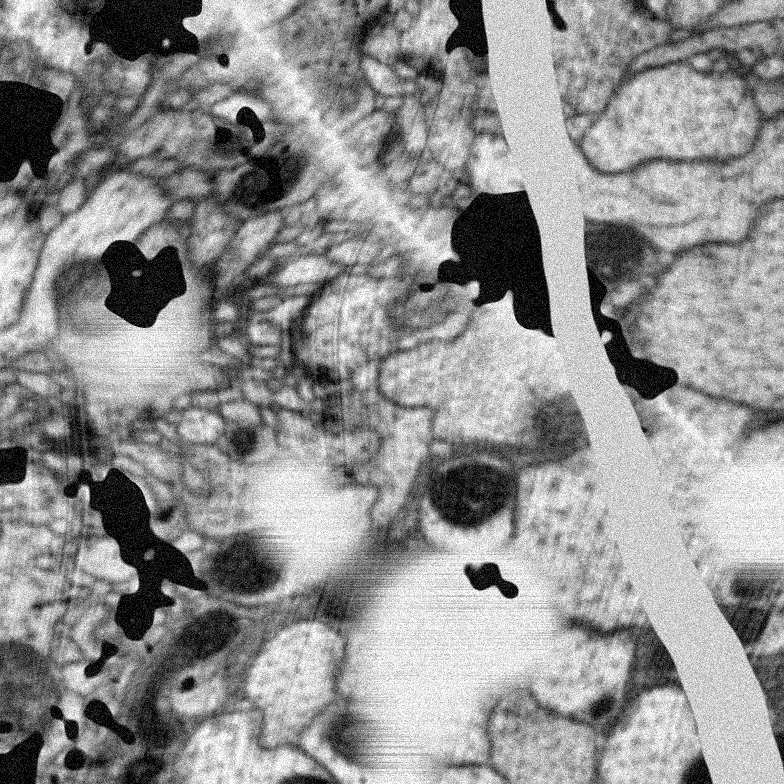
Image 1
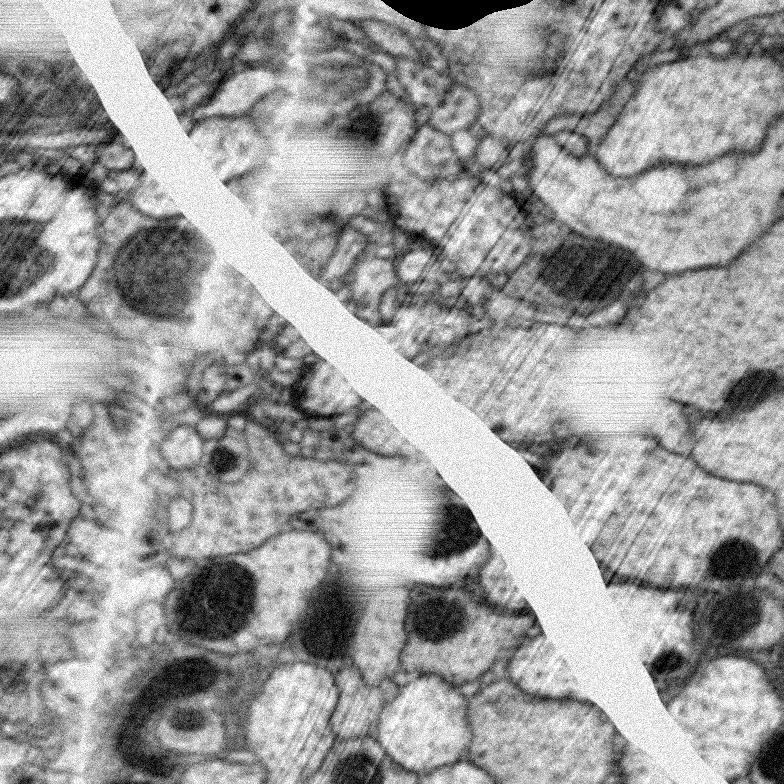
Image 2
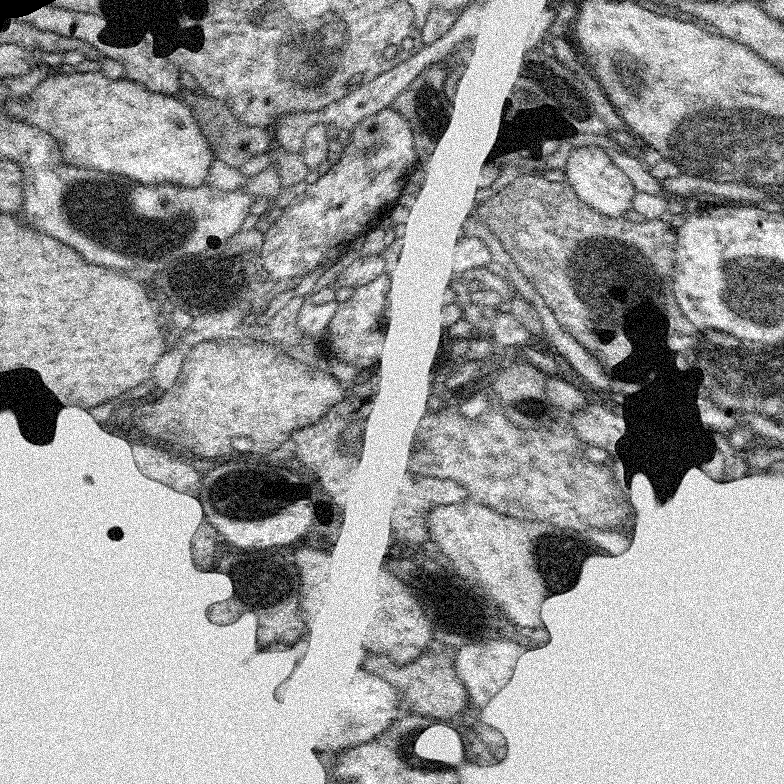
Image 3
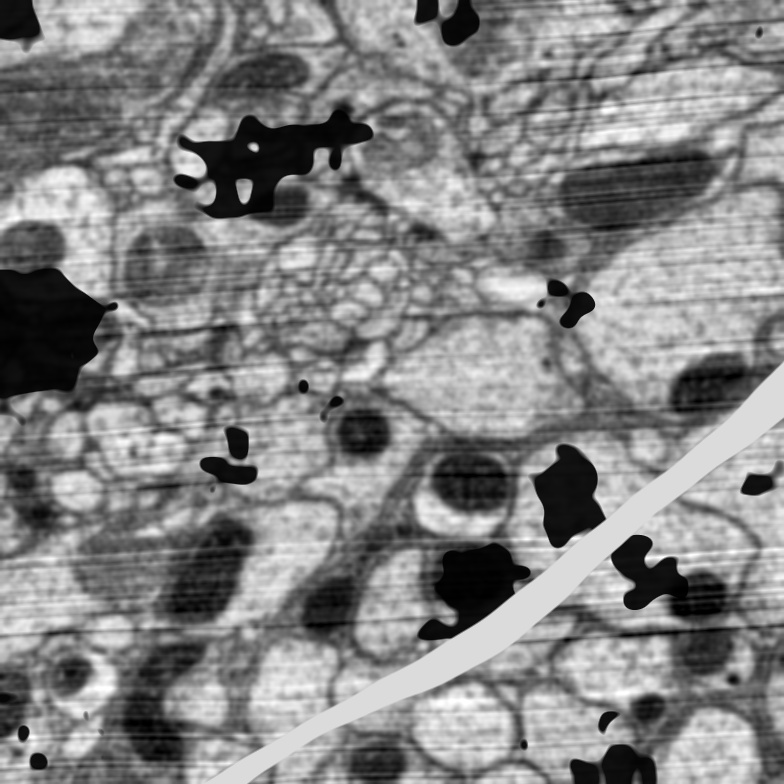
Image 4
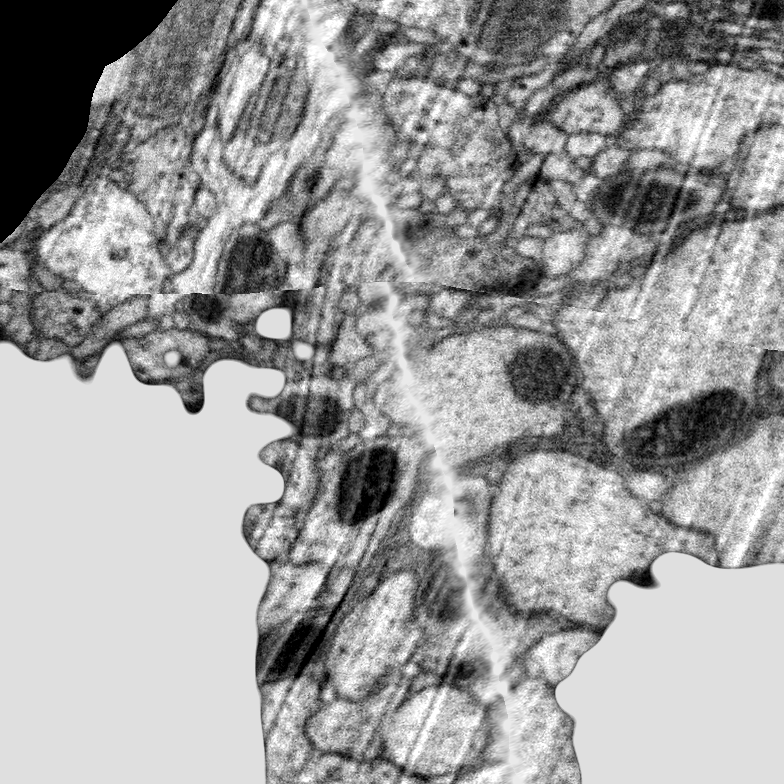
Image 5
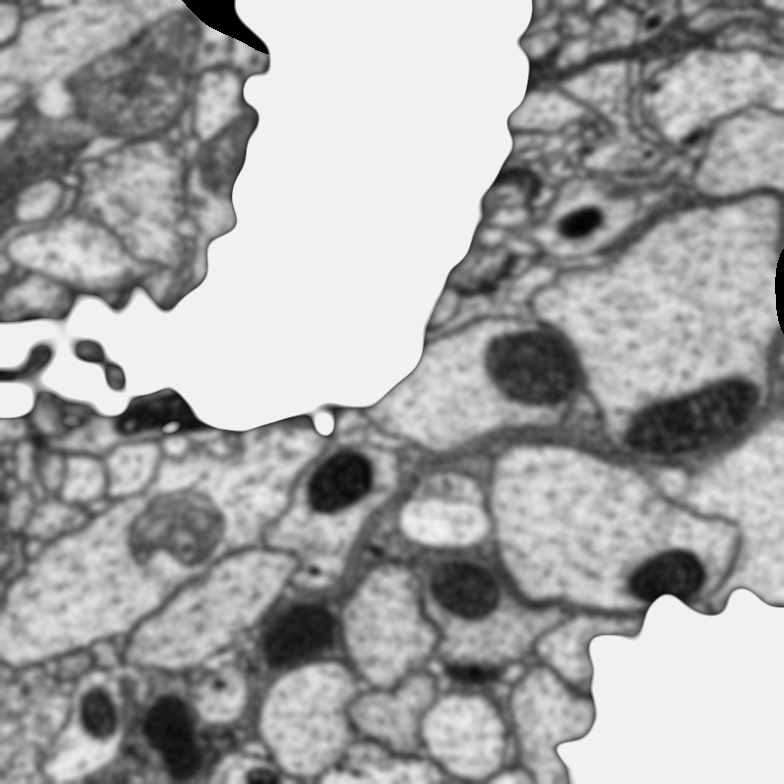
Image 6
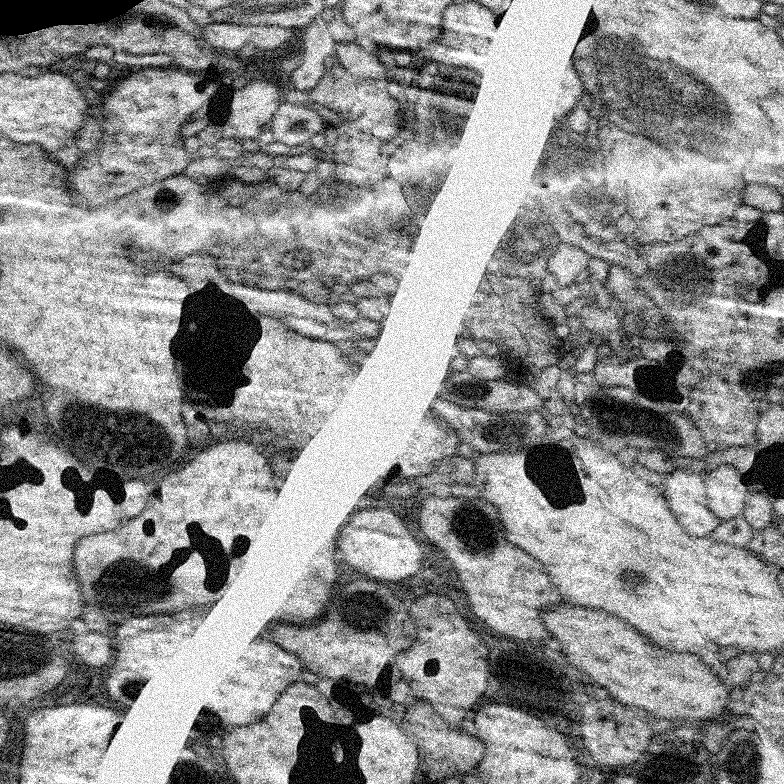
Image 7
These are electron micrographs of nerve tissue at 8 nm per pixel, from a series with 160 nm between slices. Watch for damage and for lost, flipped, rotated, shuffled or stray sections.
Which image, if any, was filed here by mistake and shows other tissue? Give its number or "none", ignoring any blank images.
none

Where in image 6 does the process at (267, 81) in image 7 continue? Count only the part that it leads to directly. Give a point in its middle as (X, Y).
(549, 111)

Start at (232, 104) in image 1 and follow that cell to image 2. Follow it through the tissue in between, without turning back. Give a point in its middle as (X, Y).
(234, 97)

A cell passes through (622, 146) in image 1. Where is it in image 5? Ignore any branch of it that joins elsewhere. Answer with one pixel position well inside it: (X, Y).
(697, 122)

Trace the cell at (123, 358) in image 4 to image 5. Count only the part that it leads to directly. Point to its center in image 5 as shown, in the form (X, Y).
(234, 202)

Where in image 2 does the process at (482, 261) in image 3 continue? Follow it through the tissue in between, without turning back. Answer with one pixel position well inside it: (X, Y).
(372, 279)

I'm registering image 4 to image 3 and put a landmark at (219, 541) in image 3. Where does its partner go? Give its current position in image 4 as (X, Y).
(511, 536)

